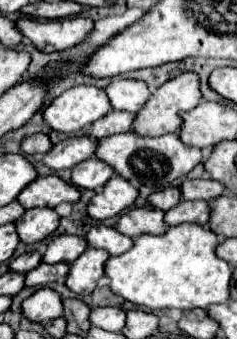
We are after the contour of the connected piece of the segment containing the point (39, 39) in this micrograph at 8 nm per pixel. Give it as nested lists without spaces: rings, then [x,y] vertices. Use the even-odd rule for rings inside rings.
[[[83,16],[65,18],[65,20],[31,20],[31,18],[19,18],[17,30],[33,42],[33,46],[45,54],[67,50],[79,42],[91,32],[93,20],[87,20]]]

